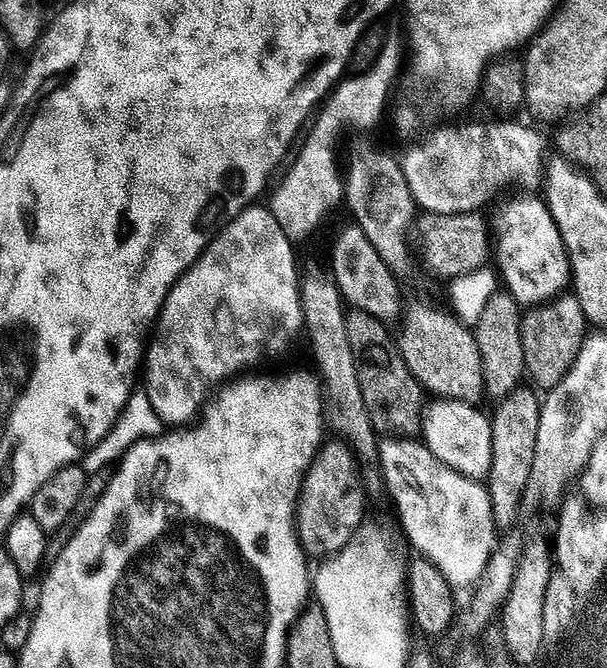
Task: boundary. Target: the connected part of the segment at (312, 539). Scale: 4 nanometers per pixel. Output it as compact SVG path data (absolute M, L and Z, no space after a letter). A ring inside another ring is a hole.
M341 440L327 441L304 476L296 504L296 530L305 555L324 560L345 549L356 526L365 523L364 500L359 461L352 449Z

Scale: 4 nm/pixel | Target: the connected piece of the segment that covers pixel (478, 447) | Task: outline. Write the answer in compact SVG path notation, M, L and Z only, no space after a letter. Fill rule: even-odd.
M433 399L424 409L422 443L450 470L458 470L471 480L487 481L492 461L492 422L483 416L476 404ZM432 404L432 405L431 405Z

